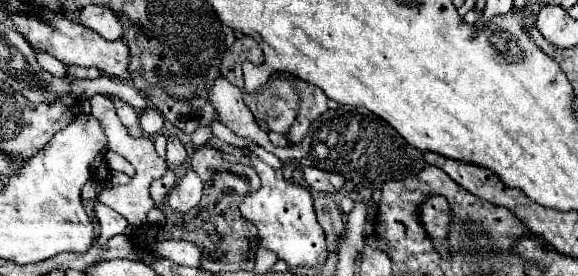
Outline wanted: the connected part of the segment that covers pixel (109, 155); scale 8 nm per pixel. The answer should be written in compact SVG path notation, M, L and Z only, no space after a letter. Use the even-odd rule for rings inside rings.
M111 150L106 153L106 162L110 170L125 173L129 177L135 175L134 167L125 158Z

